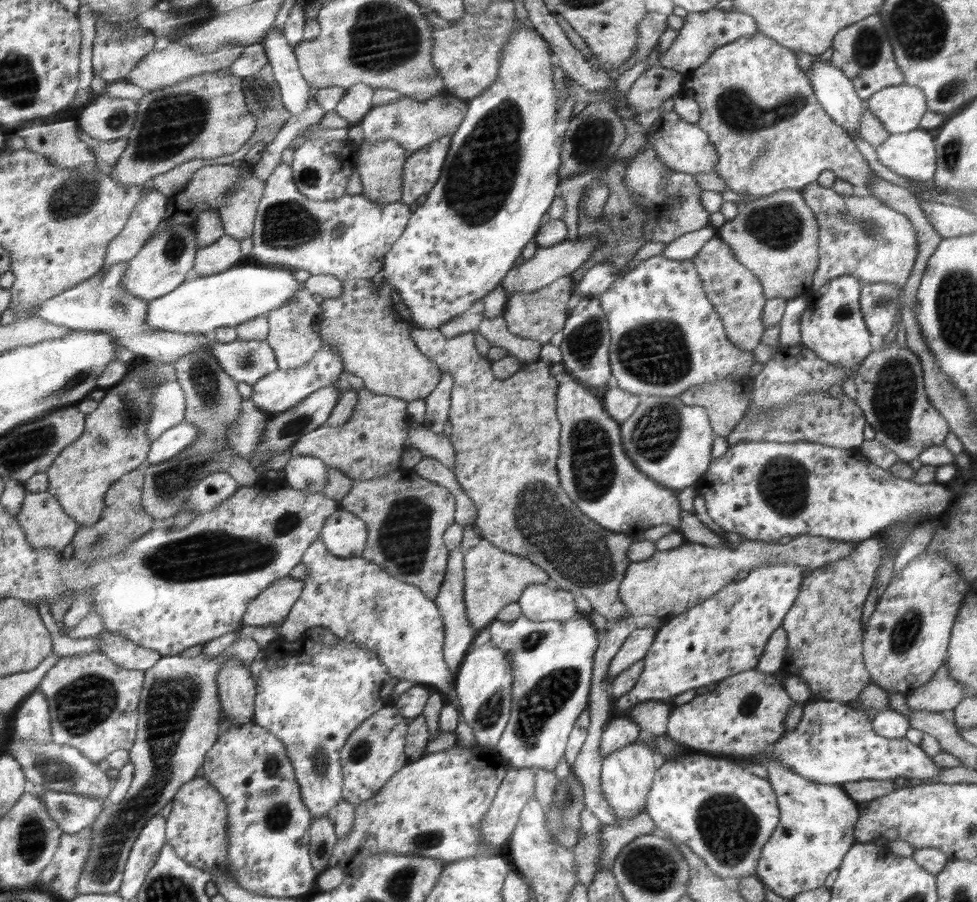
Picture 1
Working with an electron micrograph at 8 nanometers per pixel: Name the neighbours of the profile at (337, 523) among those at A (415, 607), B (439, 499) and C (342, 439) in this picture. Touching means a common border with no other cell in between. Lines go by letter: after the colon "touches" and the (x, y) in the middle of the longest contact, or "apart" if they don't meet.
A: touches (337, 555)
B: touches (365, 525)
C: apart

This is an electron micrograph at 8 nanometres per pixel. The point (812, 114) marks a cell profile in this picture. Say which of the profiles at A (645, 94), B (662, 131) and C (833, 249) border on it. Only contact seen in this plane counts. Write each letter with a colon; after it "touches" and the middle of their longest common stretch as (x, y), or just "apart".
A: touches (682, 84)
B: touches (711, 145)
C: touches (808, 185)

